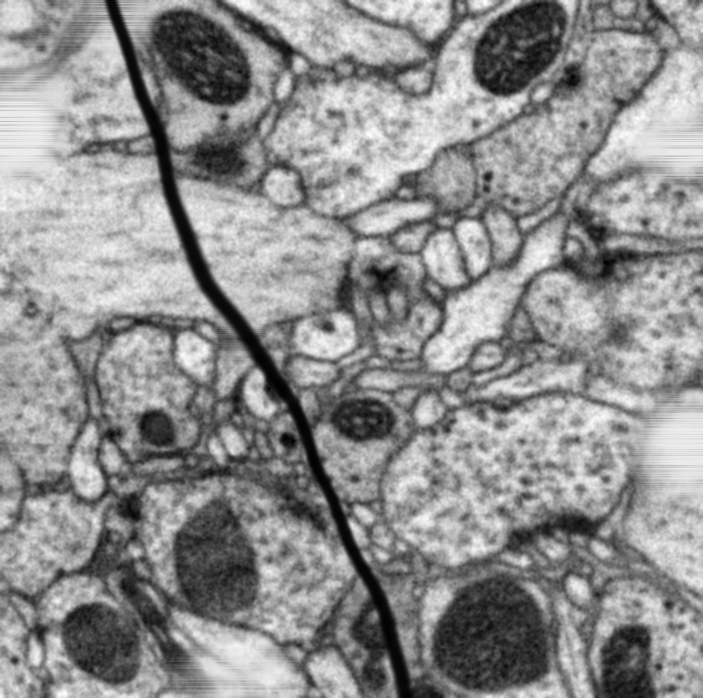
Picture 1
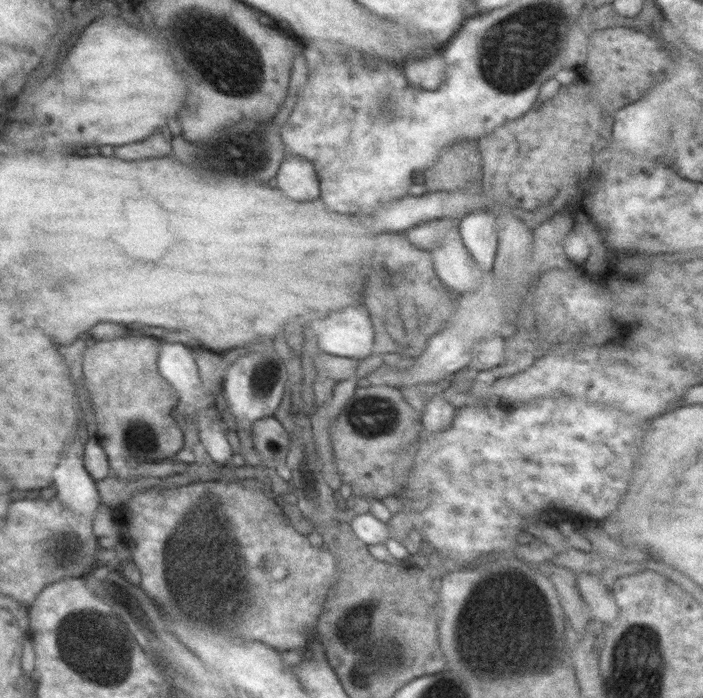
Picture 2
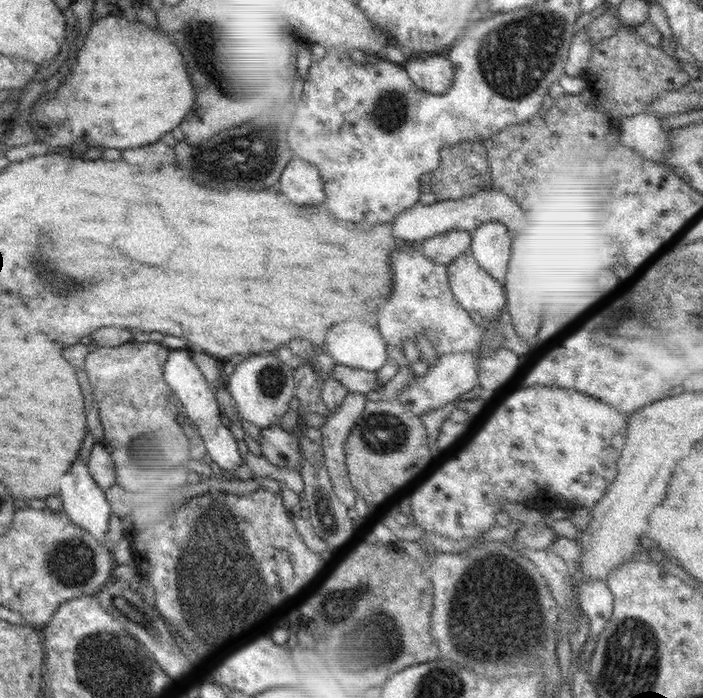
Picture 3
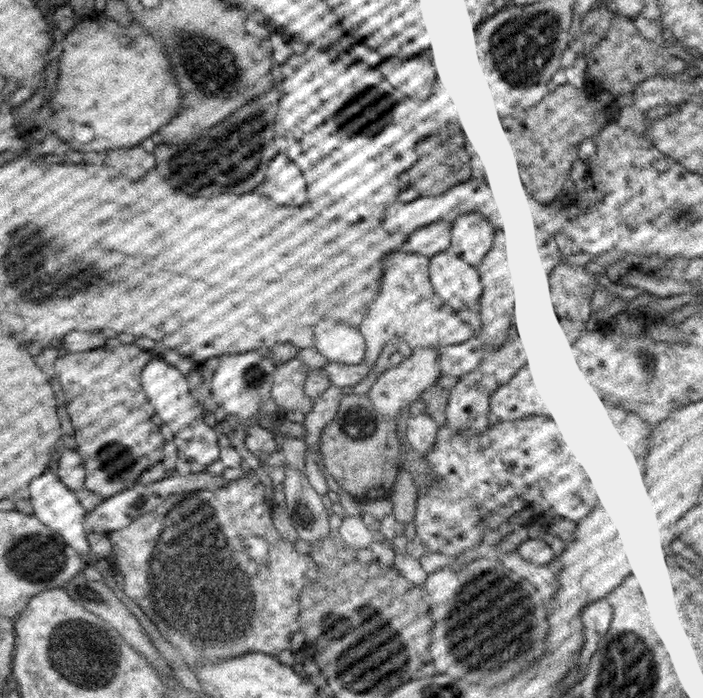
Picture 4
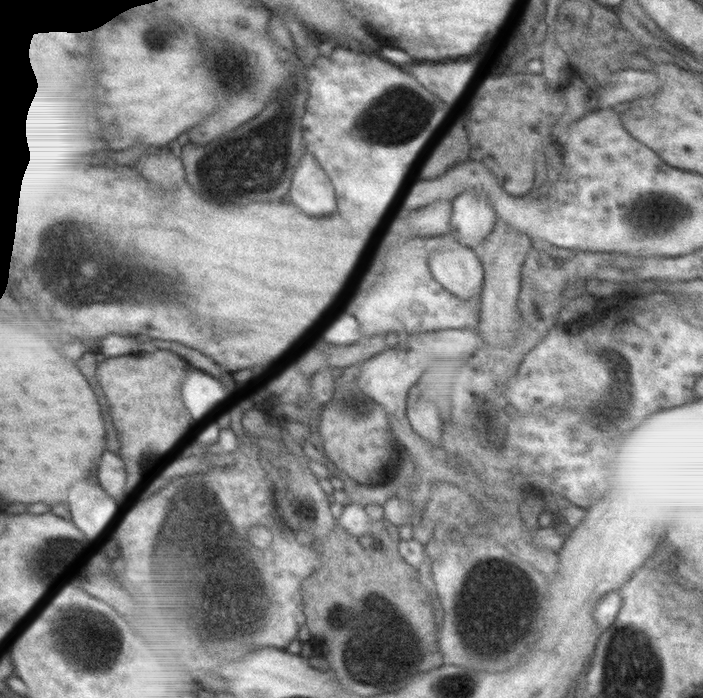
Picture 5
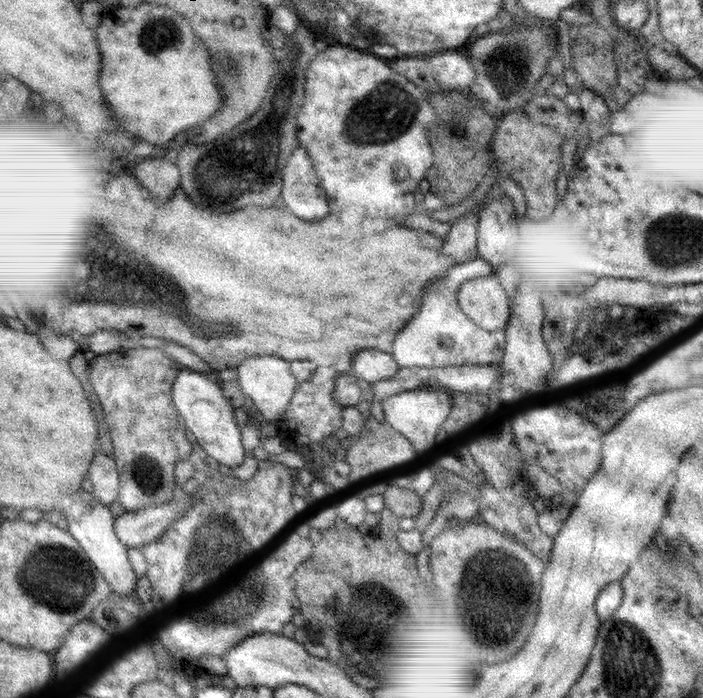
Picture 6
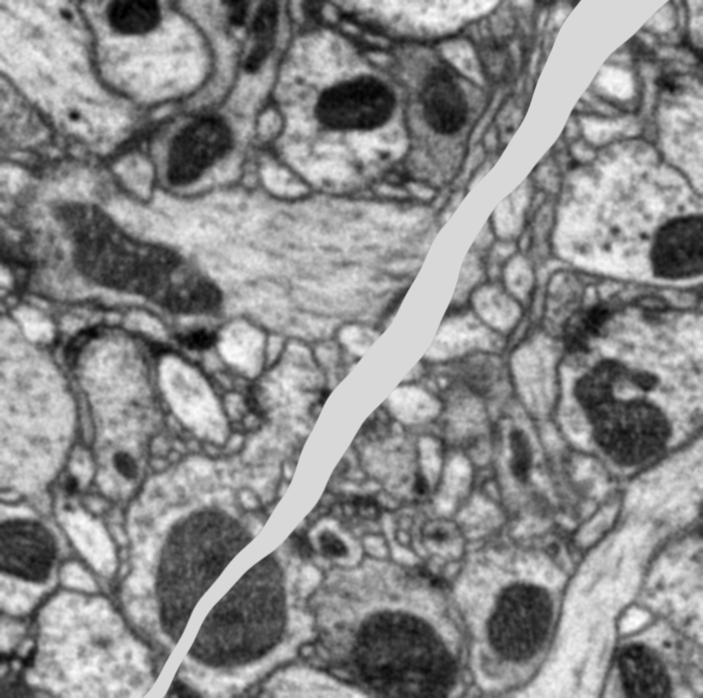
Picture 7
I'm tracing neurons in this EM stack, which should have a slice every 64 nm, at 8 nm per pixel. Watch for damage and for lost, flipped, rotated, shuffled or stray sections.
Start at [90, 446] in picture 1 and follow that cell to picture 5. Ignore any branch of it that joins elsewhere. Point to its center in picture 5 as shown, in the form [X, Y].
[93, 511]

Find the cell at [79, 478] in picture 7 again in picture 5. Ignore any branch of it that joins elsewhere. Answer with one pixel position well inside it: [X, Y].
[111, 475]

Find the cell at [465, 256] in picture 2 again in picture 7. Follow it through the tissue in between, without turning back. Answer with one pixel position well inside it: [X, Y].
[493, 305]

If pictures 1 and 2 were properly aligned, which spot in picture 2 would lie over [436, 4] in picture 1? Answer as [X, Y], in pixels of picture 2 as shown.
[443, 1]

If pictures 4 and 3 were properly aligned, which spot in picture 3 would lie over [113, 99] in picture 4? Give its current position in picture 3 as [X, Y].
[136, 96]

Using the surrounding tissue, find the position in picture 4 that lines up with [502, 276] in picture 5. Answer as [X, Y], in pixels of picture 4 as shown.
[501, 292]

